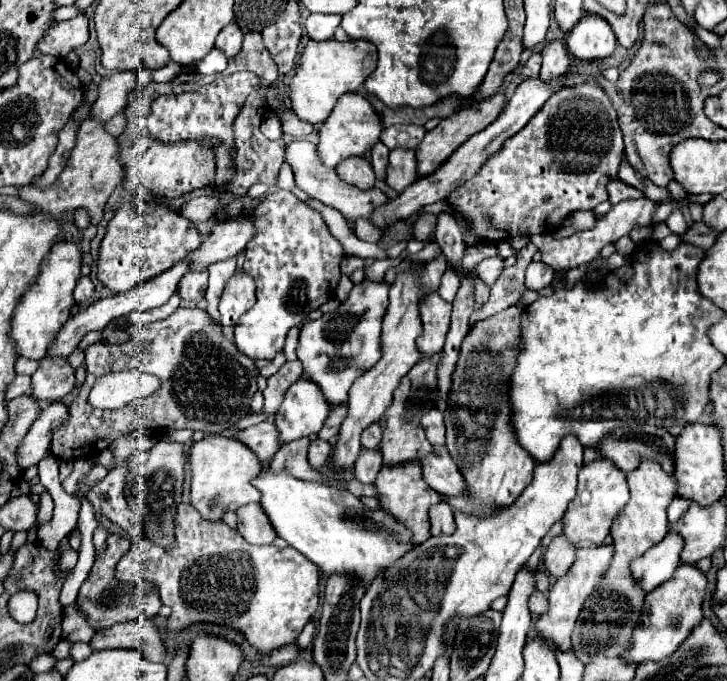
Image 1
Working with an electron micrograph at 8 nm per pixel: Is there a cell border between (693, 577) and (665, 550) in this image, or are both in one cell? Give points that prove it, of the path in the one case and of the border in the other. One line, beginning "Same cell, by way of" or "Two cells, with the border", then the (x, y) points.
Two cells, with the border (647, 592), (652, 591), (652, 589), (661, 585), (664, 581), (670, 579), (681, 562)

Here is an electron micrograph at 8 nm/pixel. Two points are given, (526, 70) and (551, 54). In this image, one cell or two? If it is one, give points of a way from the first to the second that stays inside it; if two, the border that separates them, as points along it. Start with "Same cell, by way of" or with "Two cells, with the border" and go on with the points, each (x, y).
Two cells, with the border (539, 78), (542, 64), (541, 53)

